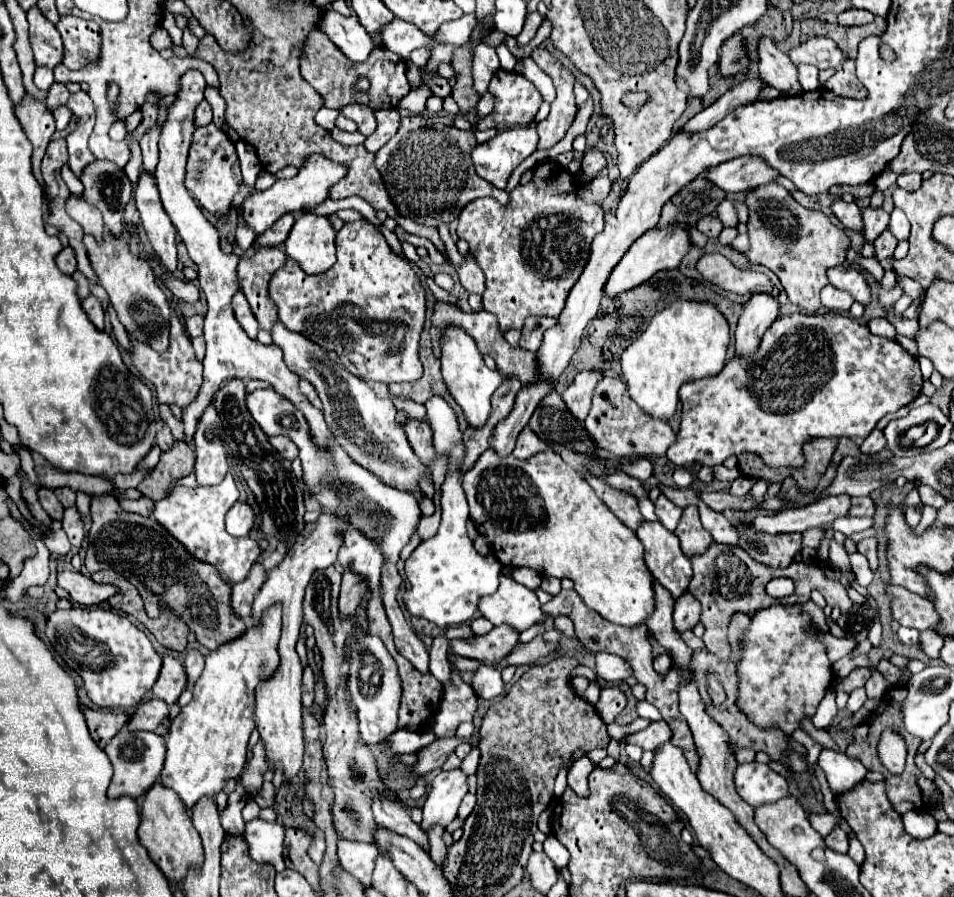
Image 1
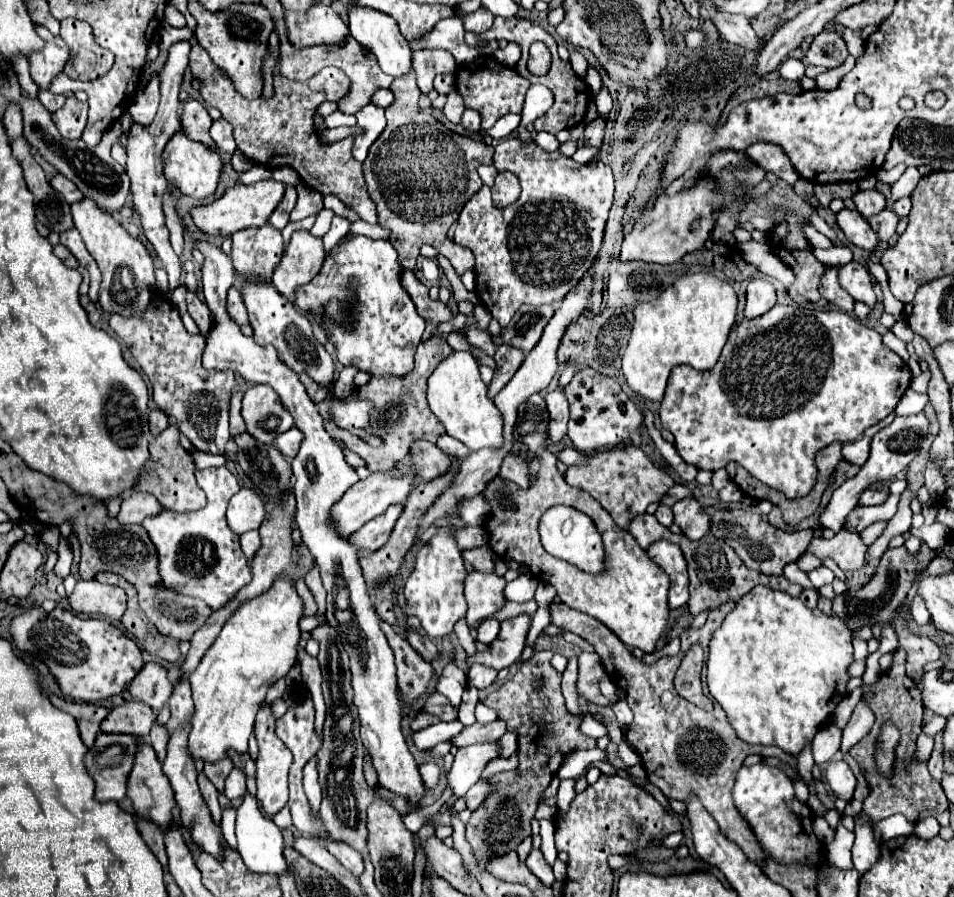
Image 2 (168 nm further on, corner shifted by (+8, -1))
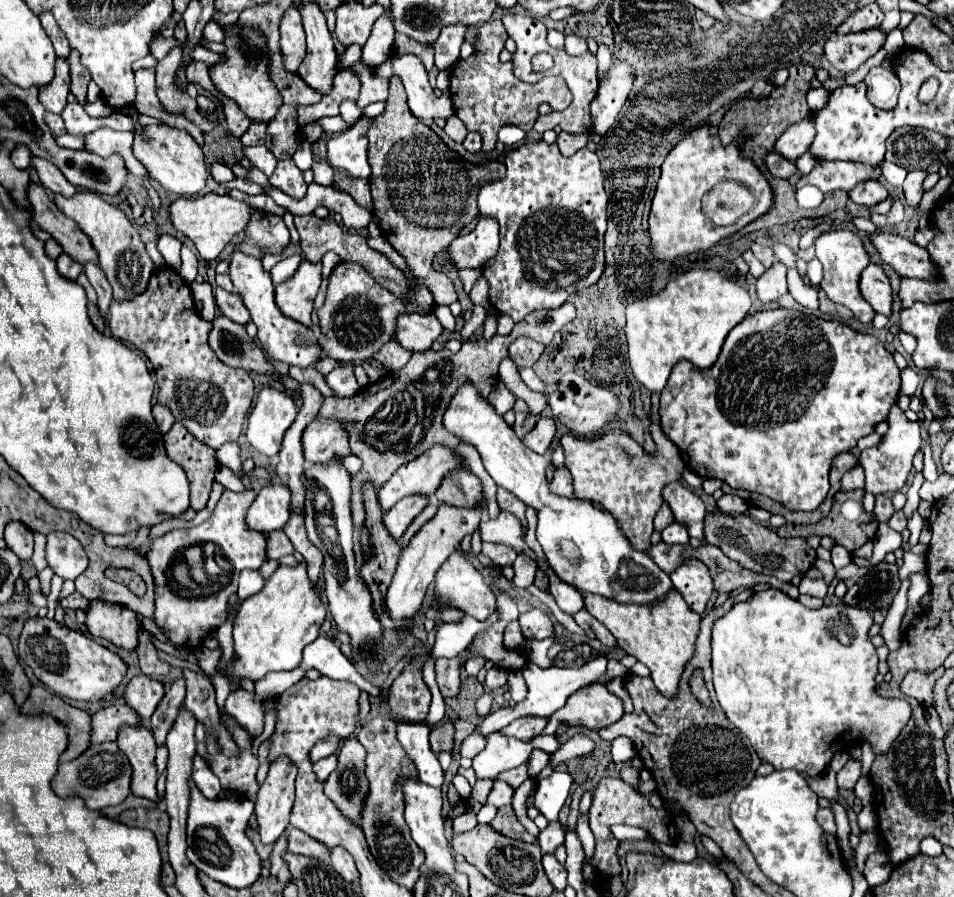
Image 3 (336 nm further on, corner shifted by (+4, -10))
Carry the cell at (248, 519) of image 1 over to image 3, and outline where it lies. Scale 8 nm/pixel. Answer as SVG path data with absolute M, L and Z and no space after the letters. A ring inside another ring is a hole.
M269 482L261 488L247 512L249 528L257 532L281 530L291 516L291 490L281 482Z

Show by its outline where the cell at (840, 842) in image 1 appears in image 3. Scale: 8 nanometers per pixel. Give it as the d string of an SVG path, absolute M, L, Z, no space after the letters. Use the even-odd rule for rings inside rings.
M819 808L819 812L817 812L817 822L825 828L825 832L835 834L837 826L835 826L835 818L833 818L833 810L831 810L831 808Z

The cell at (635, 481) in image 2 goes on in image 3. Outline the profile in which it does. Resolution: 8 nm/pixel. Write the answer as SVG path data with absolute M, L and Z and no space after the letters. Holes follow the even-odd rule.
M651 422L649 432L657 444L657 454L647 454L621 428L605 430L597 438L579 438L571 432L561 436L567 458L565 466L571 470L575 480L575 496L599 502L611 510L613 516L617 516L621 522L623 532L629 536L629 542L637 550L647 550L651 546L653 518L663 504L661 488L673 480L681 480L685 470L681 454L677 452L675 444L663 434L661 426L657 422Z

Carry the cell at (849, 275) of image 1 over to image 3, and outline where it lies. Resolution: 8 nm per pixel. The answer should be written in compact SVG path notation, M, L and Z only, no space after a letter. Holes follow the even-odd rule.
M869 264L861 274L861 294L873 306L875 312L883 316L891 316L893 306L893 288L889 276L885 274L881 264Z

